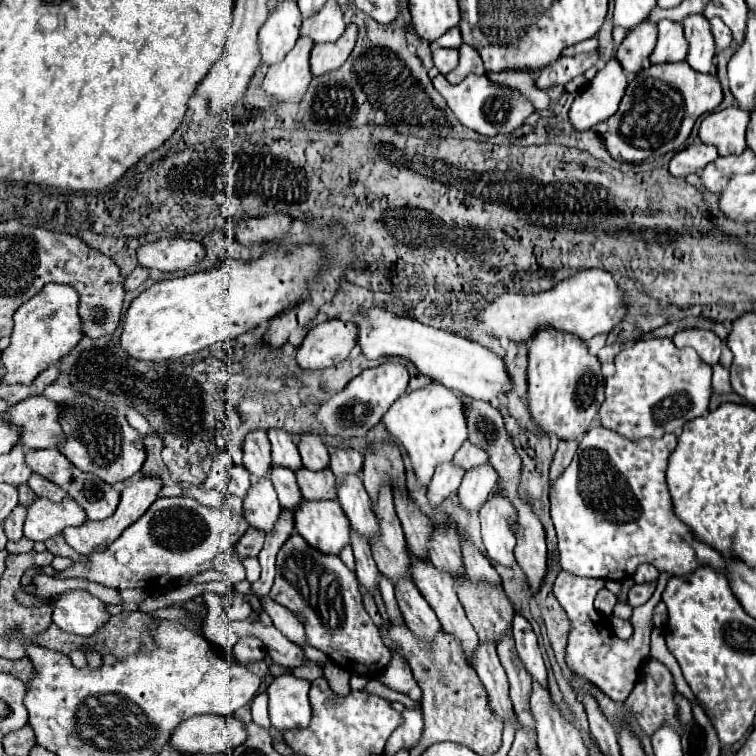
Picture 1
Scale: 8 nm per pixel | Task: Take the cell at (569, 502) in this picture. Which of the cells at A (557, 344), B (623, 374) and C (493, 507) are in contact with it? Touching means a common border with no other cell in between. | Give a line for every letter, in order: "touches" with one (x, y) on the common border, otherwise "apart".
A: touches (586, 432)
B: touches (635, 441)
C: apart

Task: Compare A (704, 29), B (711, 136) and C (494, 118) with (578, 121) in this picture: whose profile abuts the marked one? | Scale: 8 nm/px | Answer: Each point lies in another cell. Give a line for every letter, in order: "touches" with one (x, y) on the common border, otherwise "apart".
A: apart
B: apart
C: apart

